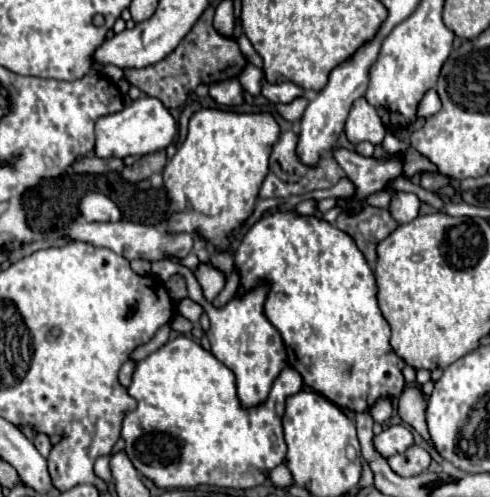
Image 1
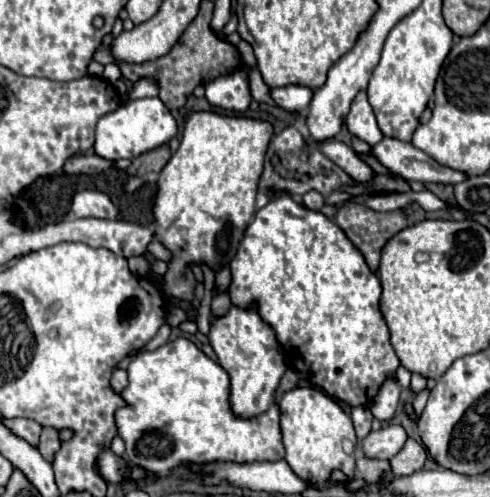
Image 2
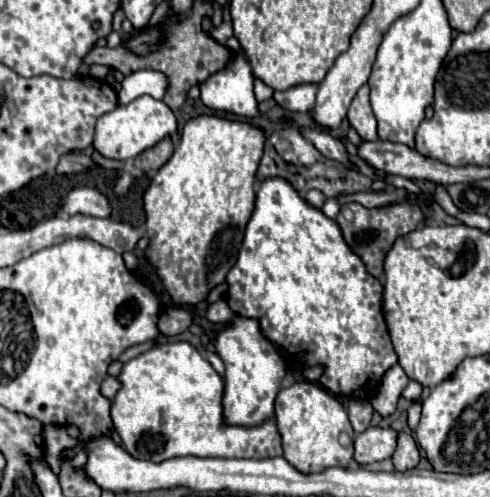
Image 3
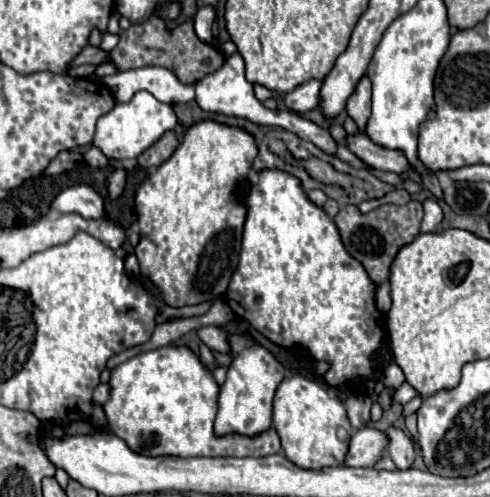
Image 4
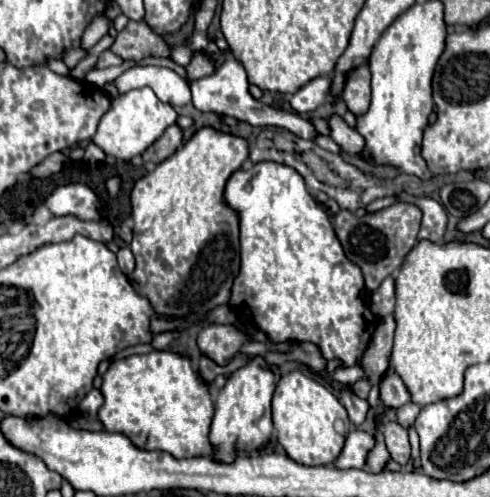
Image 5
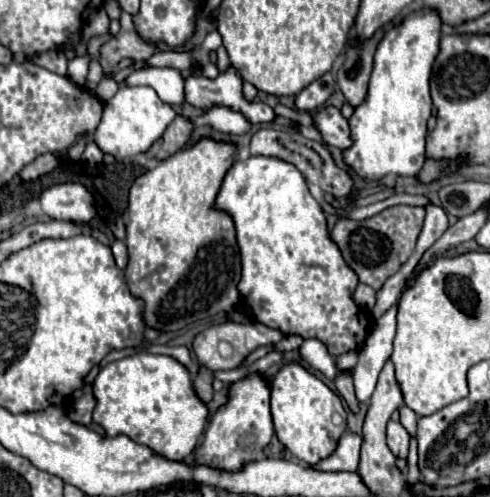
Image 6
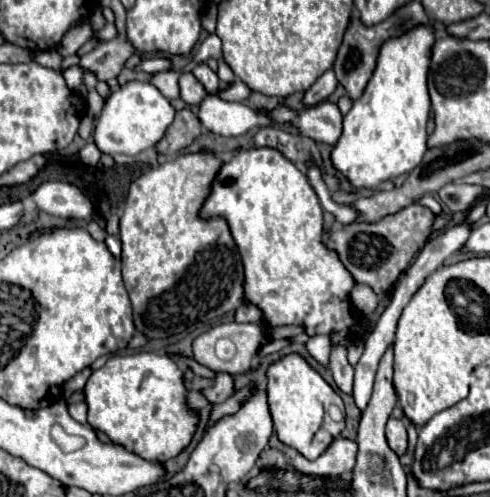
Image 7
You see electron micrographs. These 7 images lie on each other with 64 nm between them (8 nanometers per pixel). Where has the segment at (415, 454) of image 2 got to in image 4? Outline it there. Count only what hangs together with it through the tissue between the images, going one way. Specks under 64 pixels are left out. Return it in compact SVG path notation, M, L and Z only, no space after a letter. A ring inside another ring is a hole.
M388 428L386 430L388 434L388 454L390 458L394 460L394 464L398 466L398 470L408 470L416 458L416 452L414 452L414 444L410 440L410 436L404 432L404 430L398 430L398 428Z

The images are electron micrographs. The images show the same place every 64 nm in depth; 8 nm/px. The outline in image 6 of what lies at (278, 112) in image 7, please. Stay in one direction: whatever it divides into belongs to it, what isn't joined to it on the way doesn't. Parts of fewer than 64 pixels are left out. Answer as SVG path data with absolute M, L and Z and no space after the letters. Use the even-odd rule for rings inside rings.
M328 106L314 114L316 128L322 132L322 138L328 146L338 146L342 150L348 150L352 146L352 136L350 136L350 126L348 120L340 114L338 108Z

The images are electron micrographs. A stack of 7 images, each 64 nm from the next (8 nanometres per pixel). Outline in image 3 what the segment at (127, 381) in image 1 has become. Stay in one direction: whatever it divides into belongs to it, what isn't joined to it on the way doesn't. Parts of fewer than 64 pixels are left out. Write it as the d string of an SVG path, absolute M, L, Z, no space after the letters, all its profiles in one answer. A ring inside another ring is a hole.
M108 376L103 381L100 392L104 392L104 396L108 396L108 398L114 398L116 392L120 390L120 386L122 386L122 384L118 381L117 377Z

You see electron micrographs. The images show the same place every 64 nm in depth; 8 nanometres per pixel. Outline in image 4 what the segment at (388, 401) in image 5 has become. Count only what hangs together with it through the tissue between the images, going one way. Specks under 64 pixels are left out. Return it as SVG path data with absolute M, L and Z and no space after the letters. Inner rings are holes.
M404 382L404 384L396 390L396 394L394 394L394 402L406 404L406 402L410 402L416 394L418 394L418 392L416 392L416 388L414 388L414 386L410 386L408 382Z

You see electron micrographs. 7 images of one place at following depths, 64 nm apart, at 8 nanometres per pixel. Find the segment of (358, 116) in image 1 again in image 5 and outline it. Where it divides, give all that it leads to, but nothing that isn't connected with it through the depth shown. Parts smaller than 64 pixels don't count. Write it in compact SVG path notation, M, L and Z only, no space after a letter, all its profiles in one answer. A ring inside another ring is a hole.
M368 64L352 70L344 88L344 102L354 116L362 116L370 106L370 70Z

